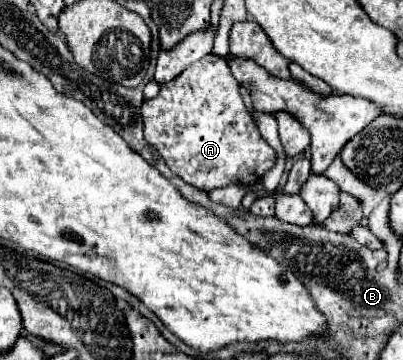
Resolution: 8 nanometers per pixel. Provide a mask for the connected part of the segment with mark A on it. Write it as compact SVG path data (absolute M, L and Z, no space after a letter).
M215 54L201 58L199 62L187 66L177 78L161 84L155 98L143 100L141 118L145 124L145 140L157 148L171 172L183 178L183 182L211 192L229 184L257 184L263 174L275 164L275 150L261 138L257 126L253 124L237 88L237 80L231 76L227 60Z

